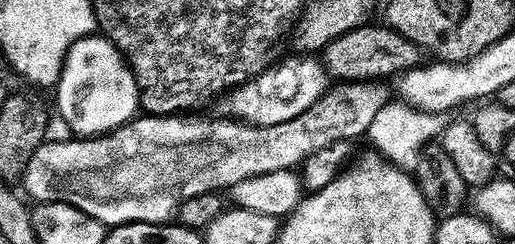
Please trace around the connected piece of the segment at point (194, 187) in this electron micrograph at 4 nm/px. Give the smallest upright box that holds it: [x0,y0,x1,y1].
[20,82,388,228]

